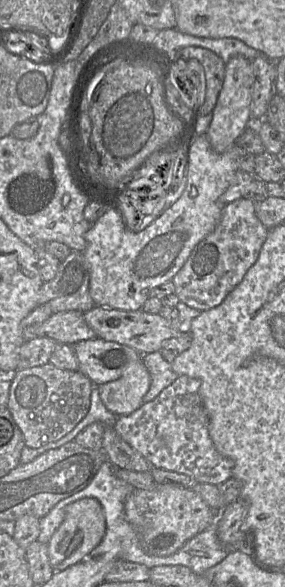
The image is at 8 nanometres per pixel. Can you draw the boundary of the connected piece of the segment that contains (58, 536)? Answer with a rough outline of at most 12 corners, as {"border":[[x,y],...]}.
{"border":[[82,498],[66,507],[52,535],[54,571],[81,562],[103,540],[99,501]]}

